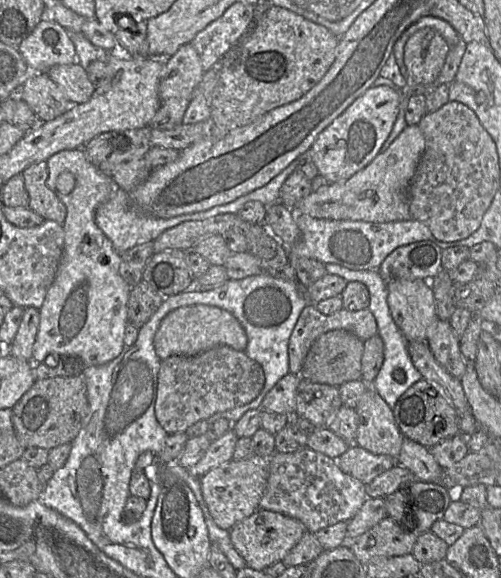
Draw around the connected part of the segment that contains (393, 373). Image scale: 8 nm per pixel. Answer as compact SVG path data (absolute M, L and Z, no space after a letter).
M376 276L376 280L377 284L374 284L372 286L370 285L370 287L368 284L366 284L369 292L368 309L376 319L378 326L378 335L381 337L384 343L384 360L376 378L371 384L368 385L371 386L392 409L399 397L409 387L411 387L417 381L421 380L423 377L414 366L408 353L408 341L400 332L390 314L389 306L387 303L387 284L382 280L380 276Z

